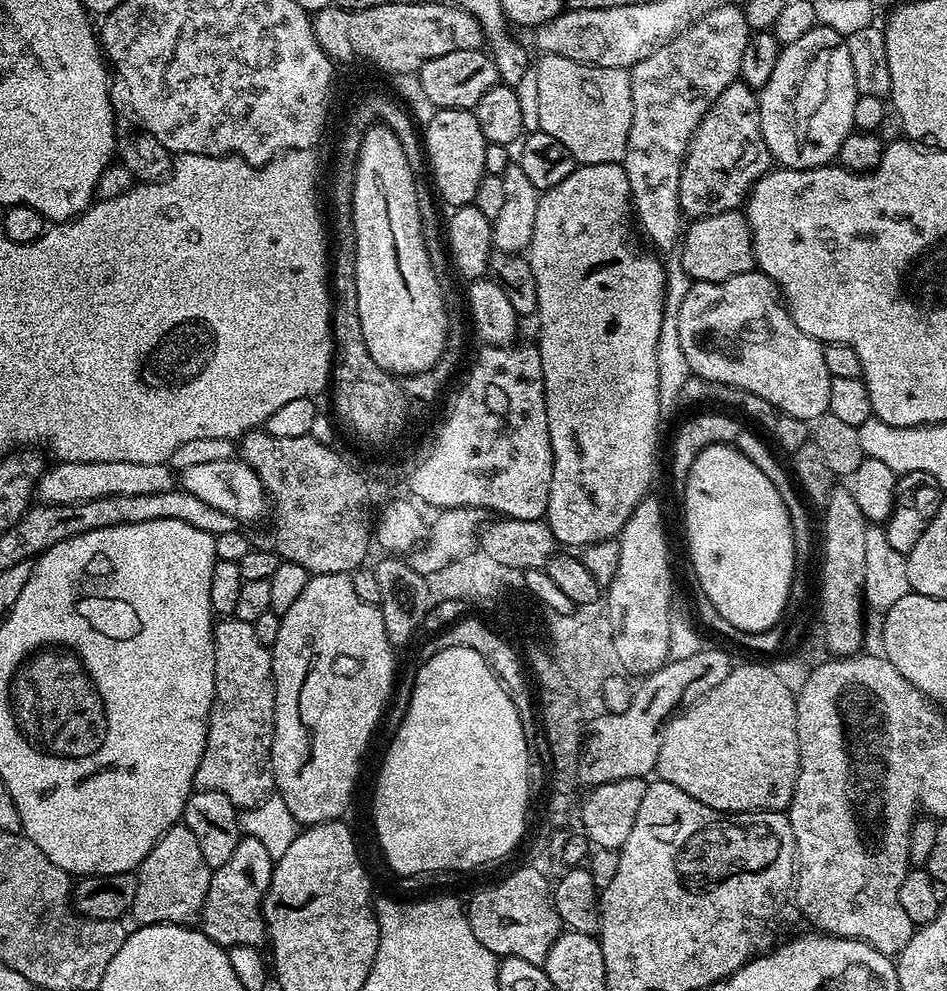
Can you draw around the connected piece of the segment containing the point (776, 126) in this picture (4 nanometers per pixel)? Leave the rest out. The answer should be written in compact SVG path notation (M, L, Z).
M817 26L810 34L802 34L798 42L781 47L778 66L770 74L770 82L759 89L762 138L773 161L782 168L822 168L839 157L842 142L854 130L854 102L857 98L854 66L845 37L834 30Z

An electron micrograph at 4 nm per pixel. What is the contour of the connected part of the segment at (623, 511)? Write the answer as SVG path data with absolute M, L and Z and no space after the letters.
M598 164L576 166L568 177L563 178L562 182L553 188L546 189L542 192L540 201L538 202L538 214L534 214L534 238L530 242L526 259L528 265L534 270L534 282L538 282L538 321L540 320L540 341L538 347L540 350L540 361L542 362L542 374L544 375L544 397L546 398L546 418L548 419L548 429L550 430L550 446L552 447L552 461L554 462L554 478L550 482L550 498L548 499L548 511L546 513L546 523L550 526L550 530L554 534L557 545L567 546L572 550L583 549L585 544L597 544L603 540L611 540L619 537L620 531L626 526L626 522L630 518L630 514L634 514L634 510L649 495L648 487L652 484L652 475L656 472L656 447L660 444L660 425L662 419L659 414L659 382L658 382L658 336L661 333L663 312L664 312L664 292L665 292L665 261L660 261L658 257L651 256L646 249L640 248L640 244L636 241L636 236L632 233L634 230L633 221L630 219L630 213L633 211L632 194L630 182L624 173L623 167L617 164Z

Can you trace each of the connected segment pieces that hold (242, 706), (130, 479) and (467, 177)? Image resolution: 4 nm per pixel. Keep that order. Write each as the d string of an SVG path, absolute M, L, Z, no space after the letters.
M220 618L212 629L214 638L214 698L208 715L208 733L202 762L192 779L193 789L218 790L226 794L238 810L257 808L268 796L273 795L272 739L276 725L276 680L272 677L272 654L258 642L254 626L235 618Z
M63 462L53 463L40 476L36 496L41 504L90 502L94 498L110 498L114 494L162 494L177 487L178 476L167 463L146 462Z
M441 108L431 113L428 129L423 129L422 144L426 149L426 164L432 167L432 180L440 191L439 199L452 204L453 209L462 208L475 201L478 182L486 175L486 141L475 111L467 108Z

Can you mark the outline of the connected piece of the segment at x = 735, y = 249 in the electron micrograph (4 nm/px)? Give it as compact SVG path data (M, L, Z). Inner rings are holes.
M743 211L696 218L689 224L692 225L683 229L678 244L678 261L691 281L722 282L726 278L753 271L756 259L752 249L752 231Z

